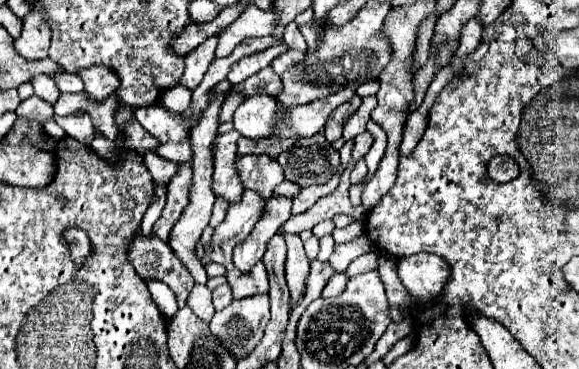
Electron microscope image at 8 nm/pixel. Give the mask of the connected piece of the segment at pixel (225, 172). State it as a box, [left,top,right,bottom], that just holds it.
[213,130,241,203]

